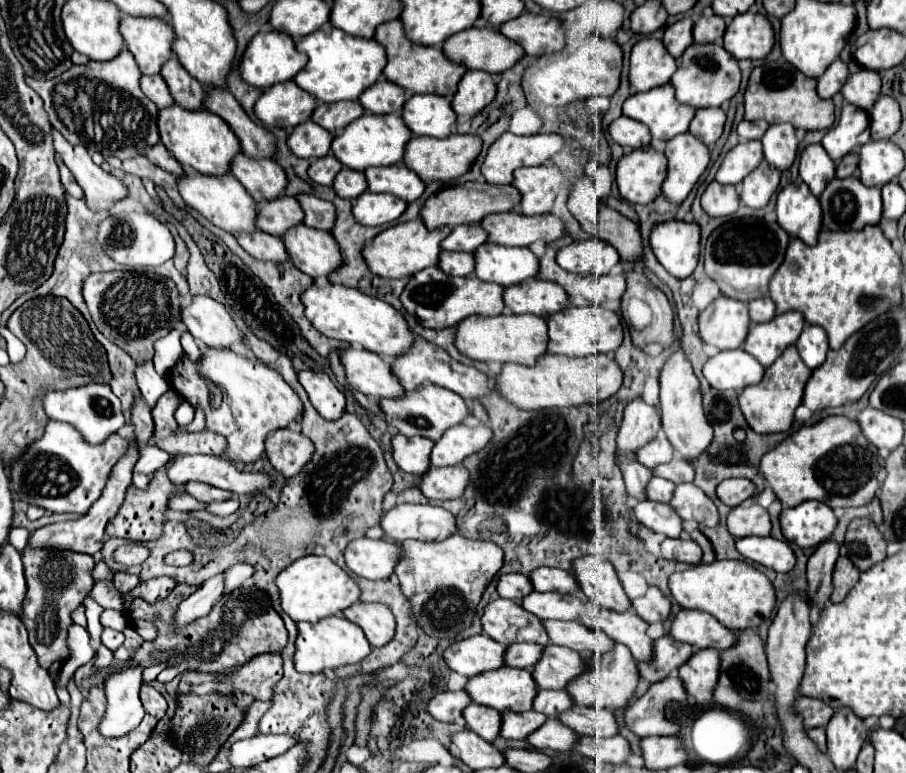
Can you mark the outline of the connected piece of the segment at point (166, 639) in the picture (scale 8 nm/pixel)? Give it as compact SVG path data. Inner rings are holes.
M177 583L175 589L165 597L165 599L159 599L155 603L147 603L145 599L135 599L133 605L131 605L131 613L133 615L145 615L145 621L151 621L155 625L155 629L159 629L159 635L155 641L151 643L143 643L129 661L125 661L123 665L117 667L119 669L125 669L125 667L151 667L151 665L157 665L157 663L165 663L167 667L179 667L179 671L201 671L201 673L225 673L225 671L231 671L231 669L237 669L241 665L245 665L247 661L251 661L255 655L261 655L261 653L277 653L281 651L285 645L287 645L287 629L285 629L285 623L281 619L281 615L273 609L273 603L269 599L269 595L261 589L255 589L255 587L245 587L245 589L235 589L231 591L229 595L225 595L217 605L215 609L207 615L207 617L201 617L201 619L195 619L187 625L183 625L181 629L177 629L173 625L173 617L175 617L175 611L177 611L177 605L187 599L191 593L195 593L201 585L185 585L185 583Z

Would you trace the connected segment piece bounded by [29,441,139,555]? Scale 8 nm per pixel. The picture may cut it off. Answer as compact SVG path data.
M131 441L127 453L119 459L119 463L113 467L107 487L103 489L103 495L99 497L99 501L89 509L89 513L85 513L83 517L79 517L77 521L65 521L65 523L53 523L47 527L37 529L31 539L29 545L31 547L57 547L57 549L71 549L71 551L81 551L87 555L95 555L103 549L105 543L105 525L111 517L115 517L115 513L119 511L123 499L125 499L125 491L131 485L131 477L133 477L133 467L139 459L139 447L135 441Z

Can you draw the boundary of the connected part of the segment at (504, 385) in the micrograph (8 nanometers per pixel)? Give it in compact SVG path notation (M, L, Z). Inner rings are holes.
M549 355L539 357L535 367L505 363L497 375L495 389L501 391L519 409L547 409L547 407L573 407L583 403L601 403L615 395L623 383L623 373L611 355L565 357Z

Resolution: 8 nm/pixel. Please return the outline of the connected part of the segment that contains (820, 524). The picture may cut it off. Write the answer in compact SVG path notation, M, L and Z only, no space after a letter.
M805 501L781 513L781 529L787 541L799 547L817 547L827 541L837 527L831 507L819 501Z

